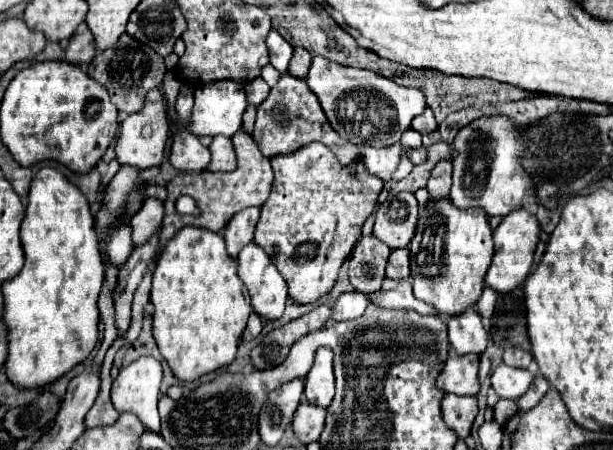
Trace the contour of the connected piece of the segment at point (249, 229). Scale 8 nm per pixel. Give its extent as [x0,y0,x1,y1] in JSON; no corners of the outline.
[223,207,259,259]

